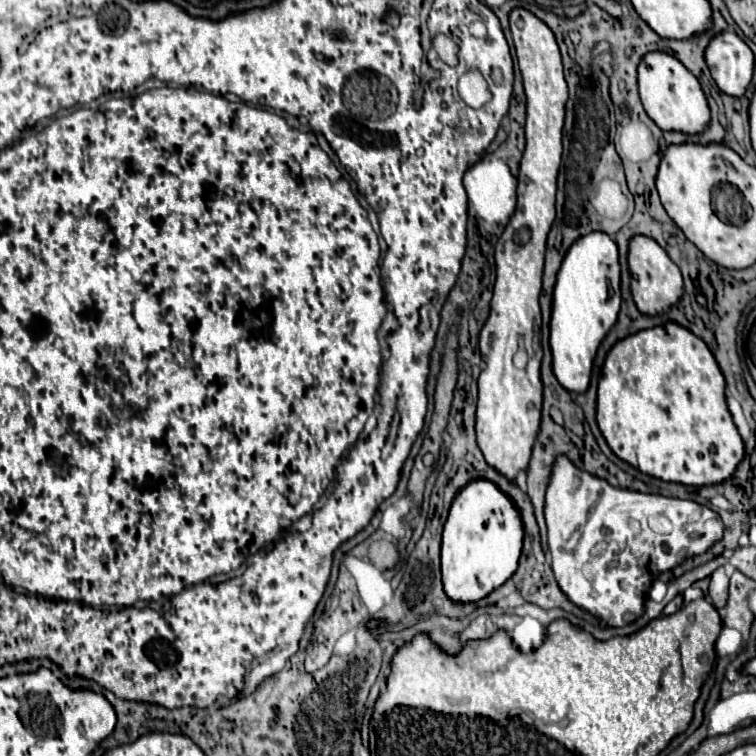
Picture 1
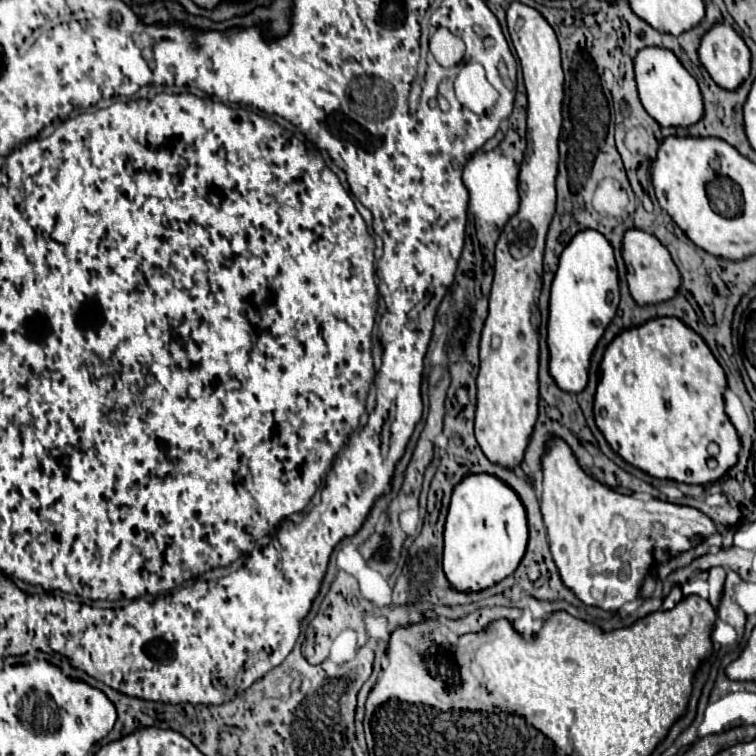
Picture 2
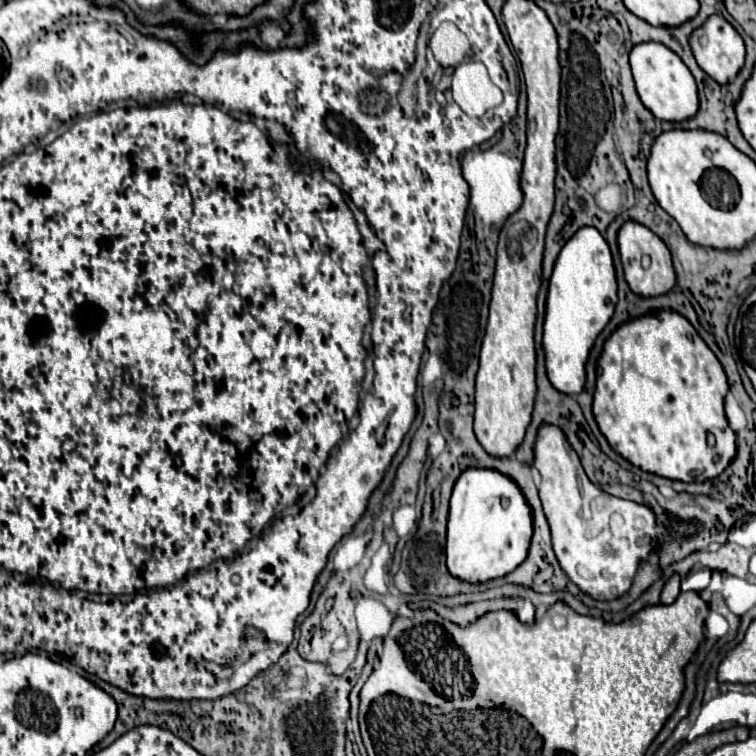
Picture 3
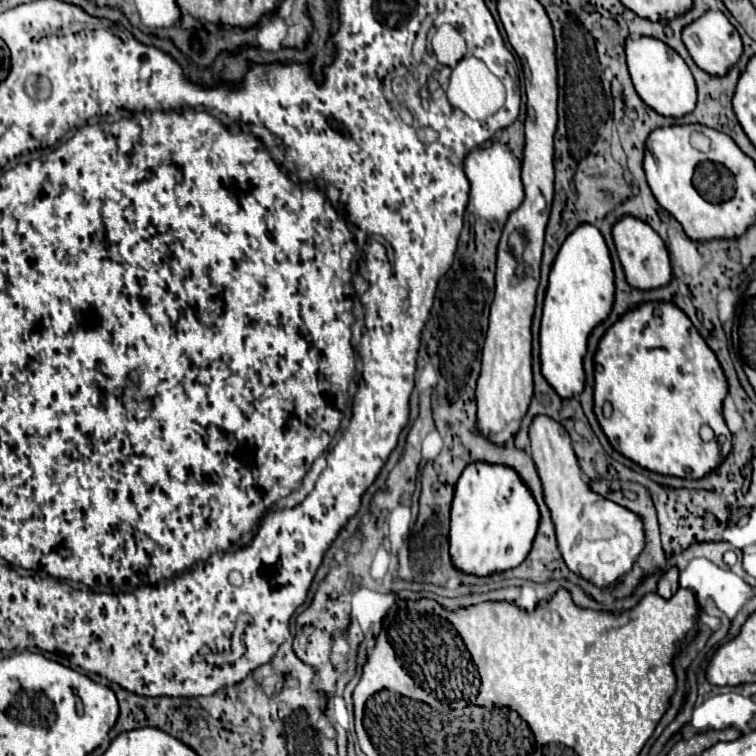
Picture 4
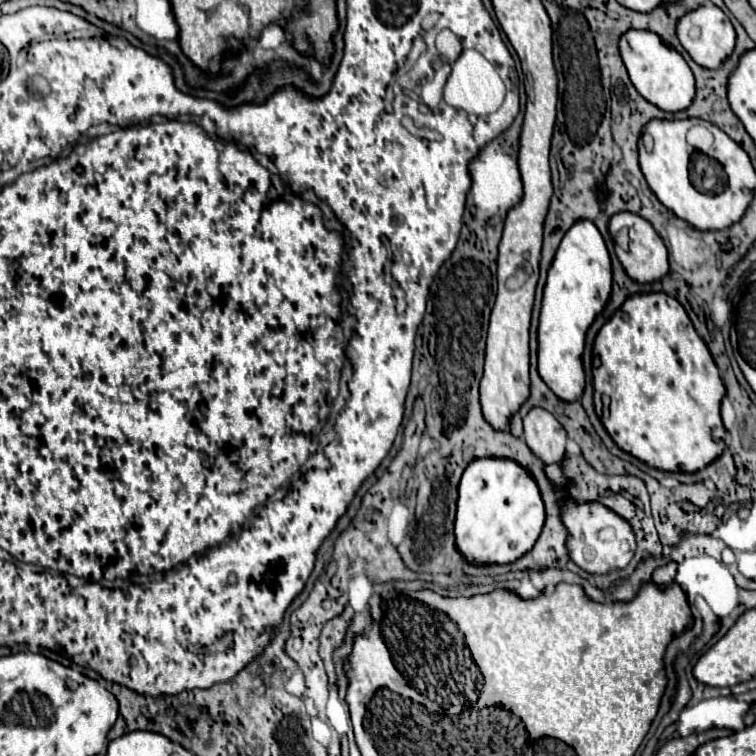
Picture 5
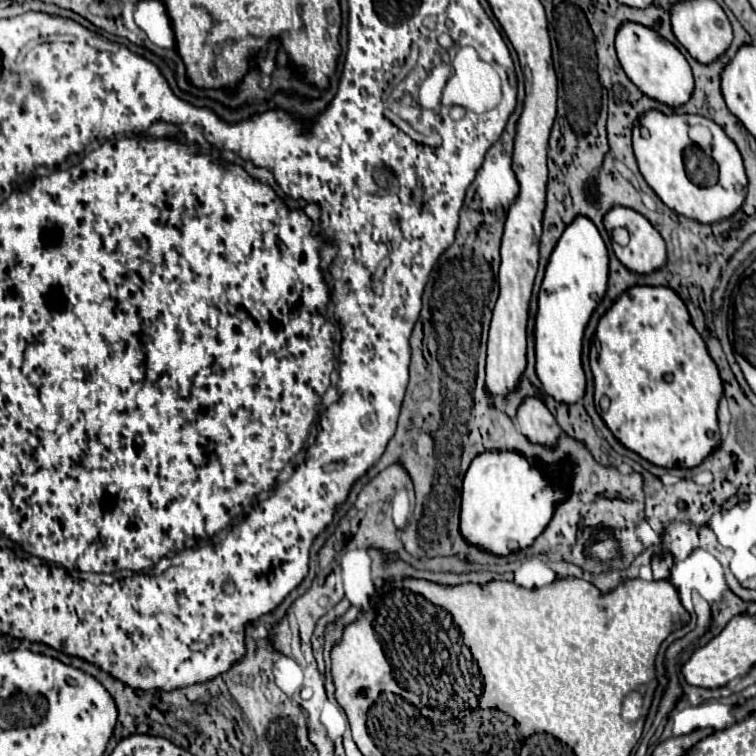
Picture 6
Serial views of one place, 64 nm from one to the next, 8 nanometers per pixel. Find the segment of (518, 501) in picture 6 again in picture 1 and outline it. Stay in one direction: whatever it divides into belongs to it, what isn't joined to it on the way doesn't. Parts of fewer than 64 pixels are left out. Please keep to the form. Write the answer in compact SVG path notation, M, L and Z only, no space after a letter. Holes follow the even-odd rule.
M492 482L466 484L456 494L442 532L442 584L448 598L456 604L470 604L500 588L518 566L522 536L516 508Z

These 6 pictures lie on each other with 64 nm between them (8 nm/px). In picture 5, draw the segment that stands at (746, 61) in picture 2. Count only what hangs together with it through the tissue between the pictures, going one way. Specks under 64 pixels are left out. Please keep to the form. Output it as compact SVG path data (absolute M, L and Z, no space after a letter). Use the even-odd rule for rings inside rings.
M704 4L696 12L690 12L678 20L678 38L686 52L692 56L692 60L698 66L706 66L708 70L718 70L726 58L736 48L736 30L730 22L730 18L714 4Z

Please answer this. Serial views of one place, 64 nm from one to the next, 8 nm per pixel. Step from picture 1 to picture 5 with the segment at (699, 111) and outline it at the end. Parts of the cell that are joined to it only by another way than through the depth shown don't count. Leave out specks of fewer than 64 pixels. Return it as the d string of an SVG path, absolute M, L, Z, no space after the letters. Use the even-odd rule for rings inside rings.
M628 30L620 38L620 54L636 90L654 106L664 112L684 112L694 100L696 86L694 76L686 60L668 44L664 44L654 32Z

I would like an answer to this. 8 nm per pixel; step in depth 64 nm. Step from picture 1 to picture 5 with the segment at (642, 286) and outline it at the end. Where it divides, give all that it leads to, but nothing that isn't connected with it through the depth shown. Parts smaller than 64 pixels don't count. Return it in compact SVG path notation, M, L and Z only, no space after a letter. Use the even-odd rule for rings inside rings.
M618 212L610 218L610 232L614 238L620 232L620 228L628 228L628 232L630 232L628 248L624 250L624 248L616 246L616 256L622 262L626 274L640 284L648 284L648 282L654 282L654 280L660 280L662 276L666 276L668 274L668 250L666 250L662 238L658 236L658 232L652 228L652 224L646 222L644 218L640 218L638 214Z

